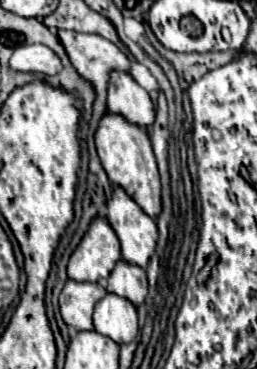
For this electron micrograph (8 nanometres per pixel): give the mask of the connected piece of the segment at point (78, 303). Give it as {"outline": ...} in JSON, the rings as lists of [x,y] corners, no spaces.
{"outline":[[[68,280],[60,294],[60,314],[66,326],[78,332],[94,330],[92,312],[96,302],[104,296],[106,296],[106,288],[102,284]]]}

